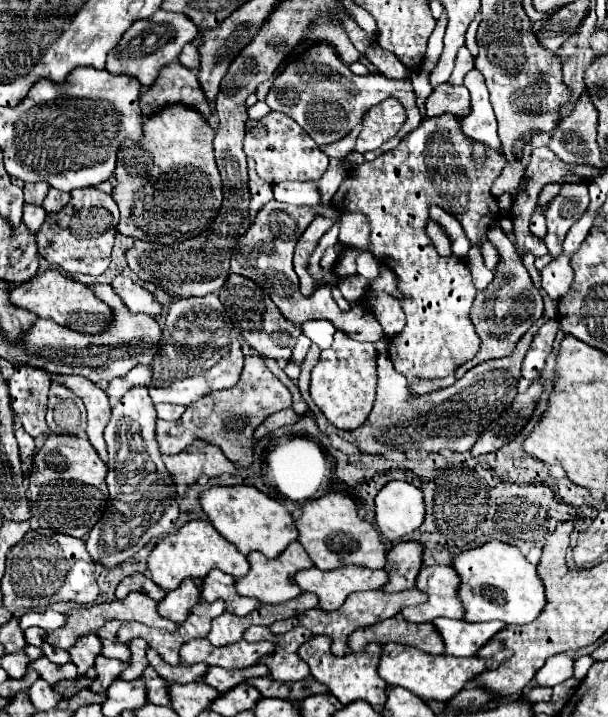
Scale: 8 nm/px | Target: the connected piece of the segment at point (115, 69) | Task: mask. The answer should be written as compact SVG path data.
M156 11L156 15L152 15L152 19L136 21L124 33L120 43L108 53L106 69L116 75L120 71L128 71L130 75L136 75L136 79L140 79L142 87L150 87L156 81L160 69L178 61L178 55L184 49L184 45L198 39L200 33L202 33L202 29L188 15L174 13L174 11Z

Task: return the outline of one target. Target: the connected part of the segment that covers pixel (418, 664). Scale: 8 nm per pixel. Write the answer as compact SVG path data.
M386 643L386 645L382 645L378 673L388 685L400 685L400 687L412 691L414 695L418 695L420 699L450 701L464 687L466 681L474 679L476 675L480 675L482 671L486 671L490 667L492 667L492 663L488 659L480 659L480 657L458 659L458 657L448 657L448 655L430 655L430 653L424 653L414 647Z

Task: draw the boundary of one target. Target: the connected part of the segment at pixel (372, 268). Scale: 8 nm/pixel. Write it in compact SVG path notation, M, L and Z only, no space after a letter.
M368 253L360 255L358 257L358 275L368 279L368 281L374 281L380 275L378 259L372 259L372 255L368 255Z

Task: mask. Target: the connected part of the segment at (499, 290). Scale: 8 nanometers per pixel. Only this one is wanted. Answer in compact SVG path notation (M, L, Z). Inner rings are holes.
M502 213L498 223L500 225L490 227L488 241L498 249L500 263L494 269L494 279L490 281L490 285L484 291L476 293L476 299L474 299L474 305L472 305L472 311L470 311L472 323L474 323L480 339L482 339L482 345L480 345L478 355L464 365L466 369L470 369L470 367L474 367L474 365L478 365L482 361L494 359L494 357L510 355L514 351L518 339L542 317L542 311L544 311L542 297L540 297L538 289L534 287L526 267L522 265L522 259L520 259L514 243L508 237L512 233L510 215Z

